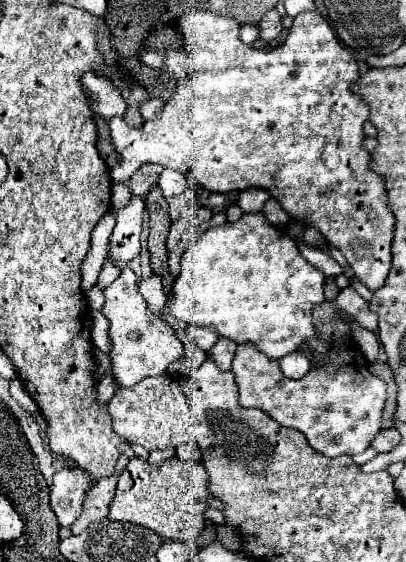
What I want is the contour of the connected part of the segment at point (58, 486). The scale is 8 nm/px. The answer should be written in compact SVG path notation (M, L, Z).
M64 467L54 475L50 501L60 525L70 527L80 517L84 499L92 487L92 477L80 467Z

